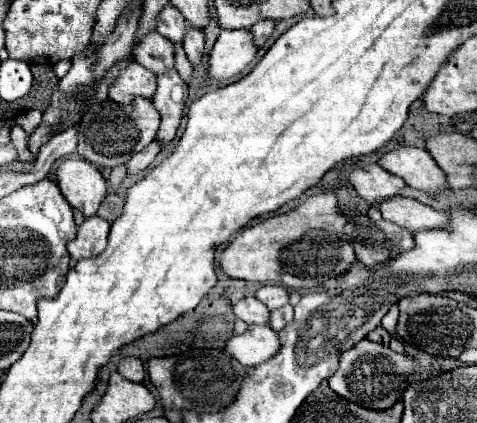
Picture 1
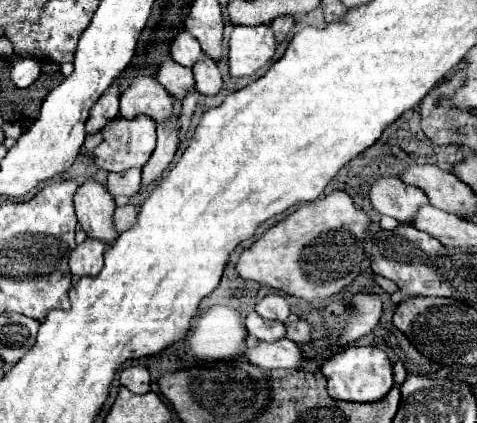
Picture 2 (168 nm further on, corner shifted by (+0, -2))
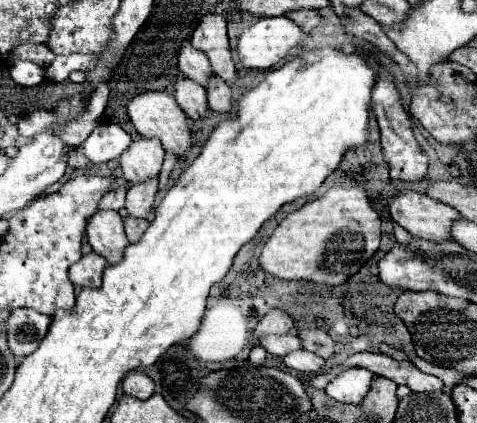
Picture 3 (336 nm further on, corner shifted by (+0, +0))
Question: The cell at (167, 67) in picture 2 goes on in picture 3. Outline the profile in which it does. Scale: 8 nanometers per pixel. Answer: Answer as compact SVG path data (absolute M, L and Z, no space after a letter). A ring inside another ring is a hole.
M178 74L174 80L174 98L178 106L192 118L198 120L206 114L208 102L206 102L206 90L202 84Z

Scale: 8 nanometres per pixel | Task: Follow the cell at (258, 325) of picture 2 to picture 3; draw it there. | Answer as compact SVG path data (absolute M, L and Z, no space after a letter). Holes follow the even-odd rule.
M268 334L268 336L262 336L260 346L264 346L266 352L270 352L274 356L284 356L286 352L302 348L300 338L294 336L294 334Z

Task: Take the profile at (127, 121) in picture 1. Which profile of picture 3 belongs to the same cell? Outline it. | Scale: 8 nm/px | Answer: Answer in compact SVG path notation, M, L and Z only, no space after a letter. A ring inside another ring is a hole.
M138 136L132 140L128 150L122 152L118 158L120 162L120 172L124 180L130 184L144 182L152 176L158 176L164 160L164 148L158 138L144 138Z

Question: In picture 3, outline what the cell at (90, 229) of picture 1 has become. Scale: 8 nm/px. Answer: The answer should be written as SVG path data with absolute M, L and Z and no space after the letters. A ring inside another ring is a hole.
M88 252L84 254L74 266L70 266L70 280L76 288L98 288L102 284L102 272L106 268L106 258L96 254L96 252Z

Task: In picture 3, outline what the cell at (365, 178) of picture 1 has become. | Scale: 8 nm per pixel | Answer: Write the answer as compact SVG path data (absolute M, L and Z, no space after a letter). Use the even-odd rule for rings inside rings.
M414 190L392 196L388 210L396 224L428 240L450 240L450 224L460 218L454 208Z

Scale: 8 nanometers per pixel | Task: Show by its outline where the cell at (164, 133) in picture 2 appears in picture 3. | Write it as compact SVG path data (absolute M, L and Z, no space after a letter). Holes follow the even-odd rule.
M150 178L142 184L132 184L126 194L126 210L130 216L146 218L146 214L154 208L158 196L158 178Z

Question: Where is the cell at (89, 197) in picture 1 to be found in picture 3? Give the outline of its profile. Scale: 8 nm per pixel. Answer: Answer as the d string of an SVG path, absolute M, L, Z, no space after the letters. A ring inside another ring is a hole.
M96 210L86 224L86 236L92 250L104 256L108 264L116 264L128 246L122 216L116 210Z

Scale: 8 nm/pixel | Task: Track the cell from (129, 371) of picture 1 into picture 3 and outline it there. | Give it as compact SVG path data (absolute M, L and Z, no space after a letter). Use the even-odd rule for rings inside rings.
M130 372L122 380L122 388L124 388L126 394L130 394L134 398L140 398L140 400L146 400L146 398L150 398L154 394L154 382L144 372Z

